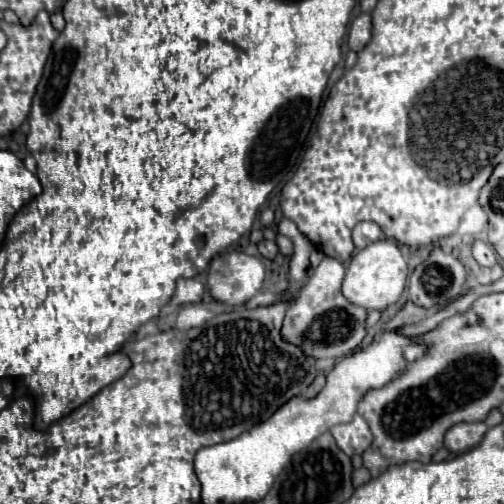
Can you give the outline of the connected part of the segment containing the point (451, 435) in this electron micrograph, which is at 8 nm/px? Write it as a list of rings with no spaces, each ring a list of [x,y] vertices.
[[[484,422],[456,424],[456,426],[452,426],[452,430],[448,430],[448,434],[444,438],[444,446],[450,452],[464,452],[468,448],[478,446],[486,430],[488,430],[488,426]]]

